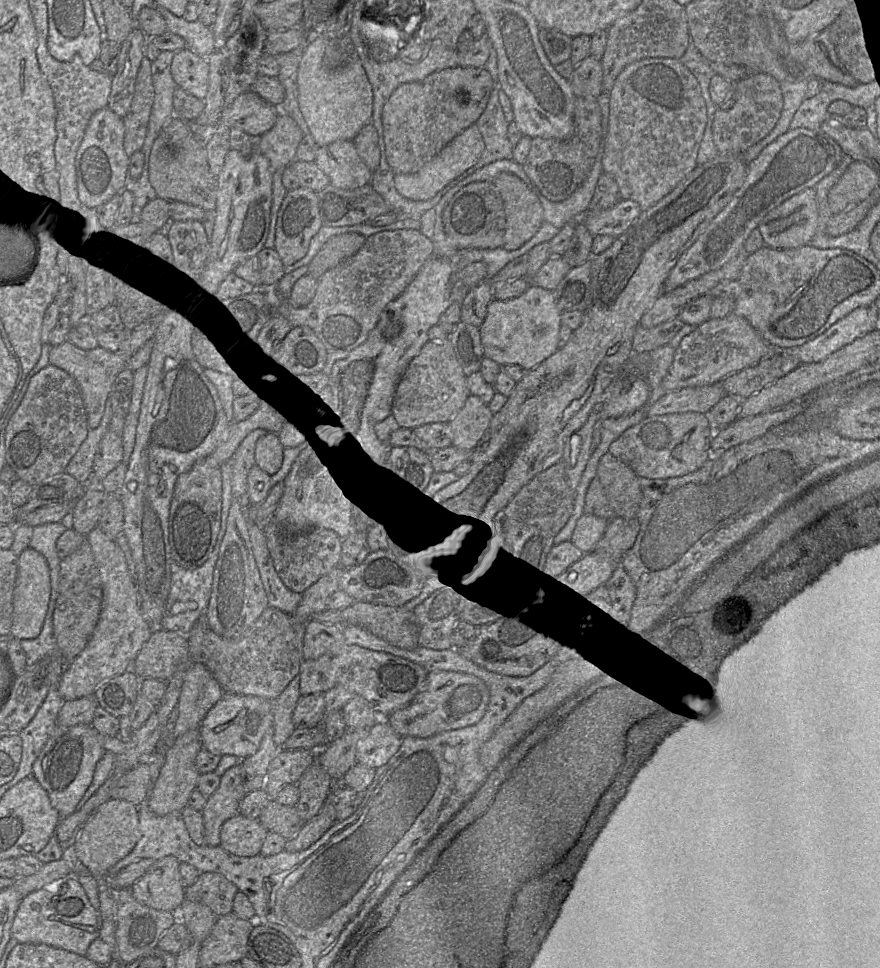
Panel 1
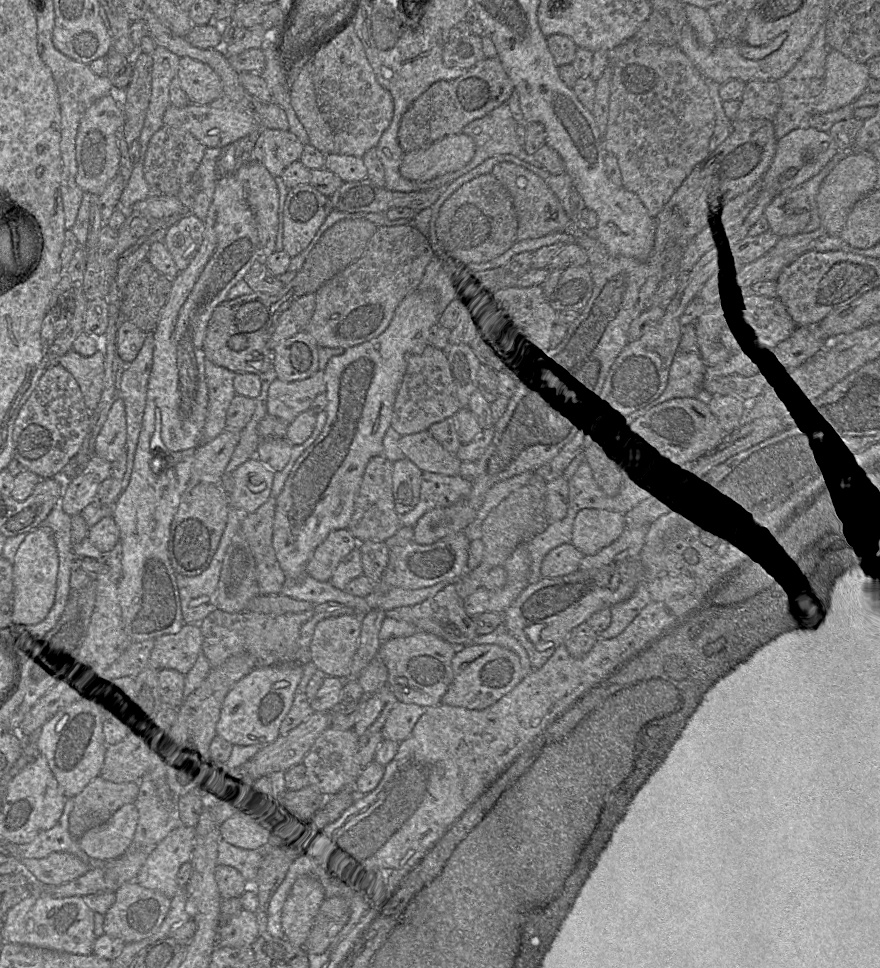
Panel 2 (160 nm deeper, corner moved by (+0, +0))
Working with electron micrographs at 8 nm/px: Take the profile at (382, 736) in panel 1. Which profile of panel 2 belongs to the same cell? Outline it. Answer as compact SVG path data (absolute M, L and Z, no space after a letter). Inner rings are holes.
M396 703L380 730L384 740L400 743L408 738L426 709L414 704Z

